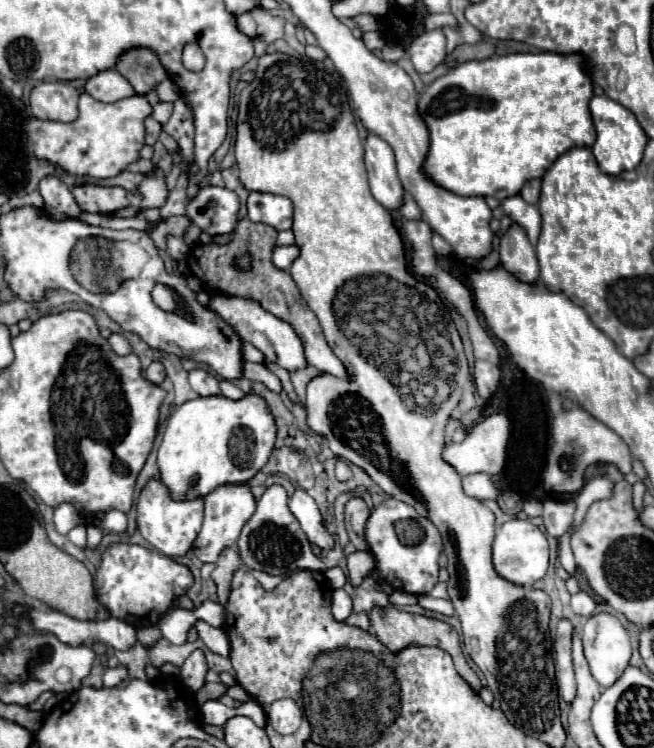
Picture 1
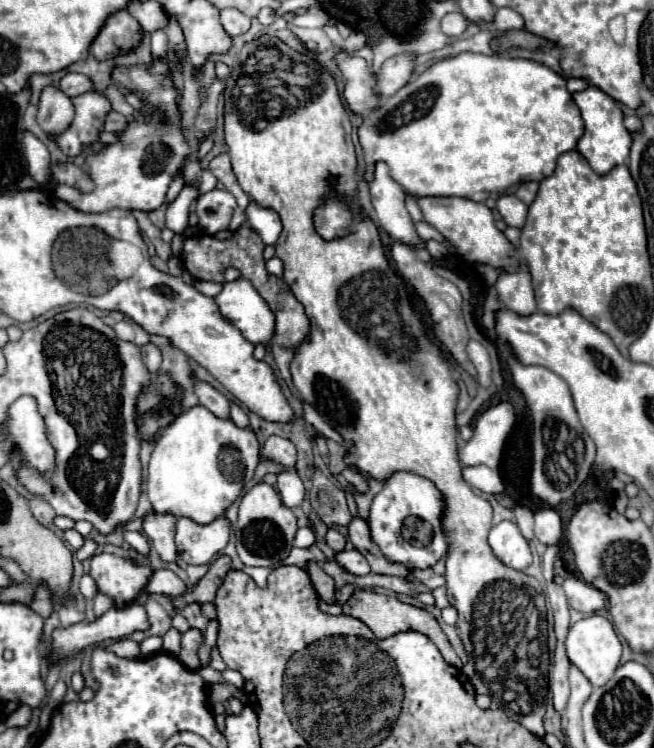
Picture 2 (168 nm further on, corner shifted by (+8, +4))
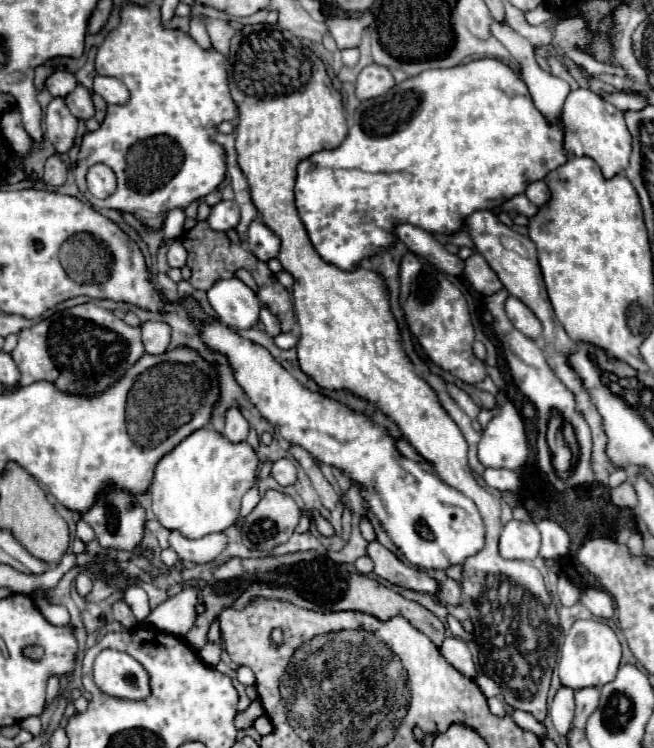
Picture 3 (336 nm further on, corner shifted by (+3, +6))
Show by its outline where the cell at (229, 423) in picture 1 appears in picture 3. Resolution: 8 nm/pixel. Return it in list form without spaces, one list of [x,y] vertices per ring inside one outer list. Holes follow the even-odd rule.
[[[202,428],[158,462],[150,486],[152,510],[164,528],[178,530],[186,538],[224,532],[236,522],[240,500],[256,482],[256,470],[258,456],[246,442],[230,444],[212,428]]]

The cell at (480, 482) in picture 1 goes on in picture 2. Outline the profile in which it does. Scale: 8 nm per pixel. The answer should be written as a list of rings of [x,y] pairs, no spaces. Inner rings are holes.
[[[469,466],[463,468],[463,478],[469,486],[485,492],[485,494],[499,494],[503,492],[503,482],[499,472],[487,468],[487,466]]]

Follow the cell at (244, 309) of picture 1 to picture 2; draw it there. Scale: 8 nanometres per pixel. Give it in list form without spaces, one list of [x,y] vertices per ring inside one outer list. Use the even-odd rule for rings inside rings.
[[[245,278],[223,284],[215,302],[225,320],[229,320],[251,344],[271,344],[275,338],[275,314]]]

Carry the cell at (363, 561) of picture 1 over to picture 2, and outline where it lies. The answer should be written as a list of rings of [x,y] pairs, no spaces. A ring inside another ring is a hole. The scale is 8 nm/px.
[[[329,528],[327,532],[327,544],[333,548],[333,550],[343,550],[345,548],[345,538],[335,530],[335,528]]]

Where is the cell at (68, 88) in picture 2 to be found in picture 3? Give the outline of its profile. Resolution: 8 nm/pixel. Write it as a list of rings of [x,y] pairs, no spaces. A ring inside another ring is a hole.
[[[56,70],[52,76],[46,78],[44,86],[52,96],[64,98],[68,92],[72,92],[76,88],[76,76],[72,72],[66,72],[66,70]]]

